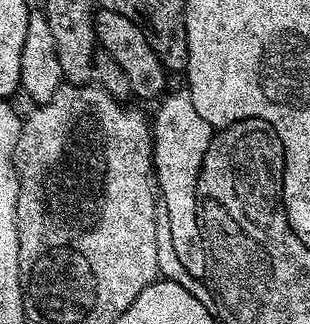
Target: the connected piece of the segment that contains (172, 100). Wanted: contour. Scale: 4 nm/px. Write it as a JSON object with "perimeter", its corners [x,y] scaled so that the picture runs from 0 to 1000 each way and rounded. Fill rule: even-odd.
{"perimeter":[[[603,281],[552,287],[545,284],[513,315],[519,324],[516,340],[503,349],[503,373],[497,361],[484,386],[490,401],[490,506],[513,599],[532,602],[542,614],[545,654],[555,657],[555,673],[535,685],[535,704],[542,704],[539,753],[542,744],[555,753],[555,781],[568,790],[568,806],[584,818],[581,830],[594,843],[606,836],[645,843],[645,830],[658,830],[658,781],[645,781],[645,731],[632,731],[632,670],[623,670],[619,590],[632,512],[645,509],[645,478],[684,407],[661,395],[655,373],[645,373],[619,299]]]}

